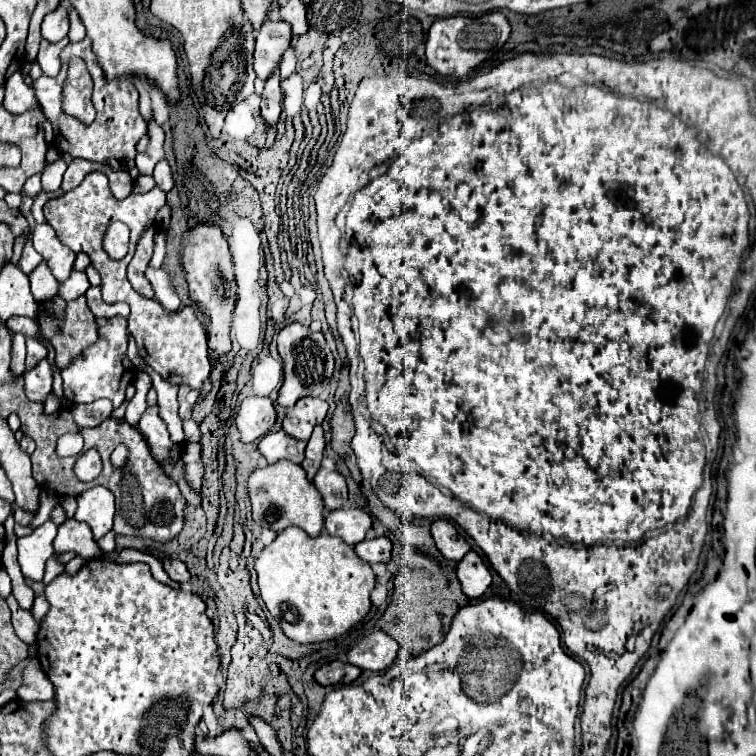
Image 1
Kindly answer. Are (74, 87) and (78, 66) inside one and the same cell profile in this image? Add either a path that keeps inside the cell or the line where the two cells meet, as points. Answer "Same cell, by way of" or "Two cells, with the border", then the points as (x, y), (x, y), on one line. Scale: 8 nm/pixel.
Same cell, by way of (71, 77)

